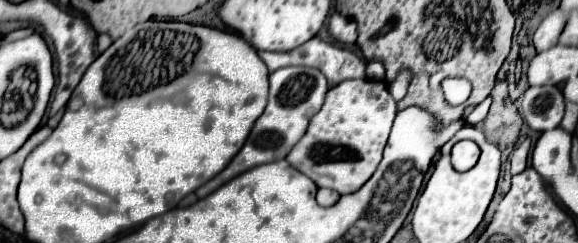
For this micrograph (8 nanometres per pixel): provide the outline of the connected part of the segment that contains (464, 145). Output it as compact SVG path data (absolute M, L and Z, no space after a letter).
M459 141L451 149L451 163L457 171L469 171L477 163L477 157L479 149L473 141Z

